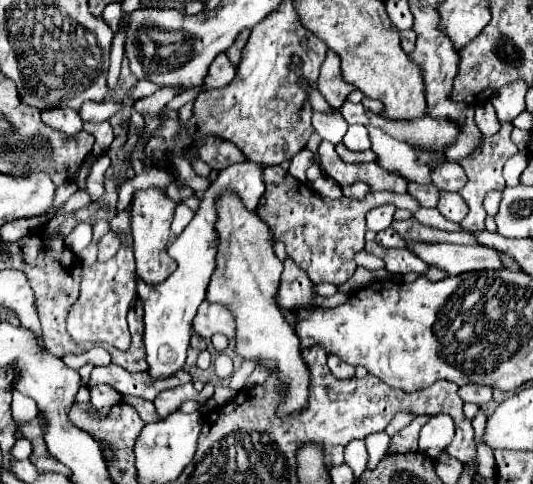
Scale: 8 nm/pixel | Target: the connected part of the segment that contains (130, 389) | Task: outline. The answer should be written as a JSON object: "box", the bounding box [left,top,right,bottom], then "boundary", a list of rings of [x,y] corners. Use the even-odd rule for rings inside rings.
{"box":[91,364,191,400],"boundary":[[[109,364],[109,366],[93,368],[91,386],[101,384],[101,382],[119,390],[119,394],[153,400],[163,390],[177,388],[181,384],[191,382],[191,376],[185,370],[177,370],[175,374],[167,376],[167,378],[153,378],[149,372],[127,372],[127,370],[119,368],[117,364]]]}

